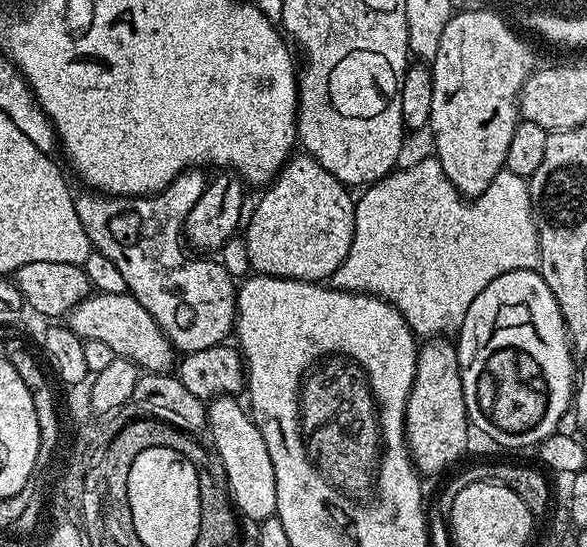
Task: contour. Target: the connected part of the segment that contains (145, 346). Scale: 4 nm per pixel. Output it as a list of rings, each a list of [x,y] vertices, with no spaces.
[[[128,291],[125,293],[100,293],[85,297],[68,314],[68,326],[83,341],[99,341],[112,347],[116,357],[133,361],[139,370],[161,373],[169,370],[176,361],[176,353],[164,331],[144,307]]]

